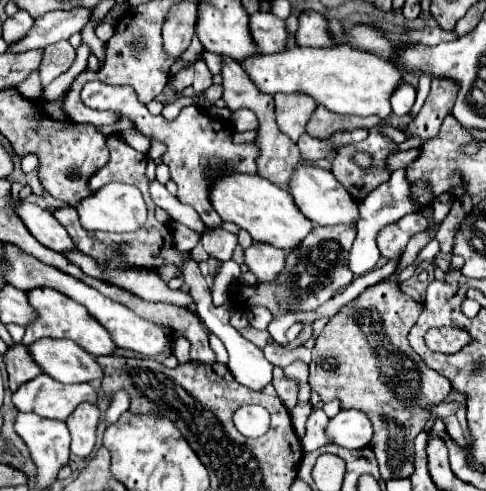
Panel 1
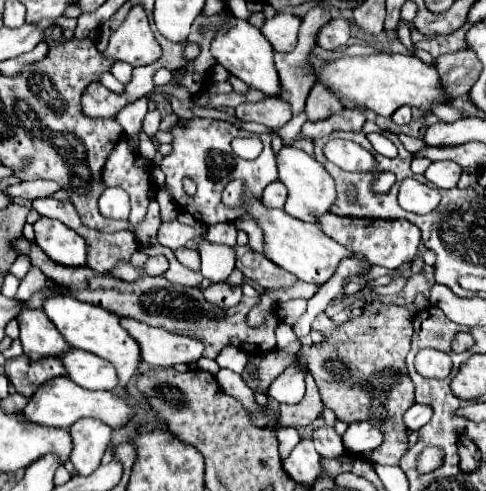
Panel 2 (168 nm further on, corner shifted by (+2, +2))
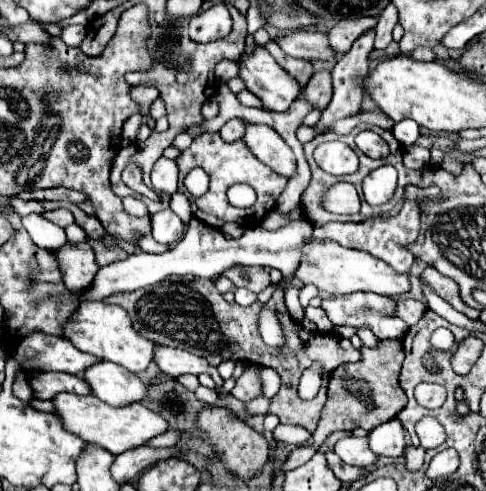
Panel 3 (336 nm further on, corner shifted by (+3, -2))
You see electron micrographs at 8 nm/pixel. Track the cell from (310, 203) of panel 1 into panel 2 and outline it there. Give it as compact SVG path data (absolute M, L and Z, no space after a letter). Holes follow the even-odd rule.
M283 146L277 154L277 168L279 168L279 180L287 186L289 196L285 202L285 212L297 220L303 222L319 222L323 214L327 214L335 202L335 180L331 174L309 154L295 146Z

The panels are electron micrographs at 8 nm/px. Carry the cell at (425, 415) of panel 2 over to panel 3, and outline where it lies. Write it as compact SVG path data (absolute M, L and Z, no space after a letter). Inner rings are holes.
M400 420L386 422L372 430L368 434L370 440L370 450L374 454L382 454L388 458L402 458L406 450L406 438L404 438L404 428Z

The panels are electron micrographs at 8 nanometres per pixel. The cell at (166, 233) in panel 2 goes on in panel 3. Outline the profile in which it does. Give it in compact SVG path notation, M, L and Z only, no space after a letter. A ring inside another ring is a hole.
M170 208L152 214L150 220L152 220L152 236L160 244L176 244L186 230L184 222Z

